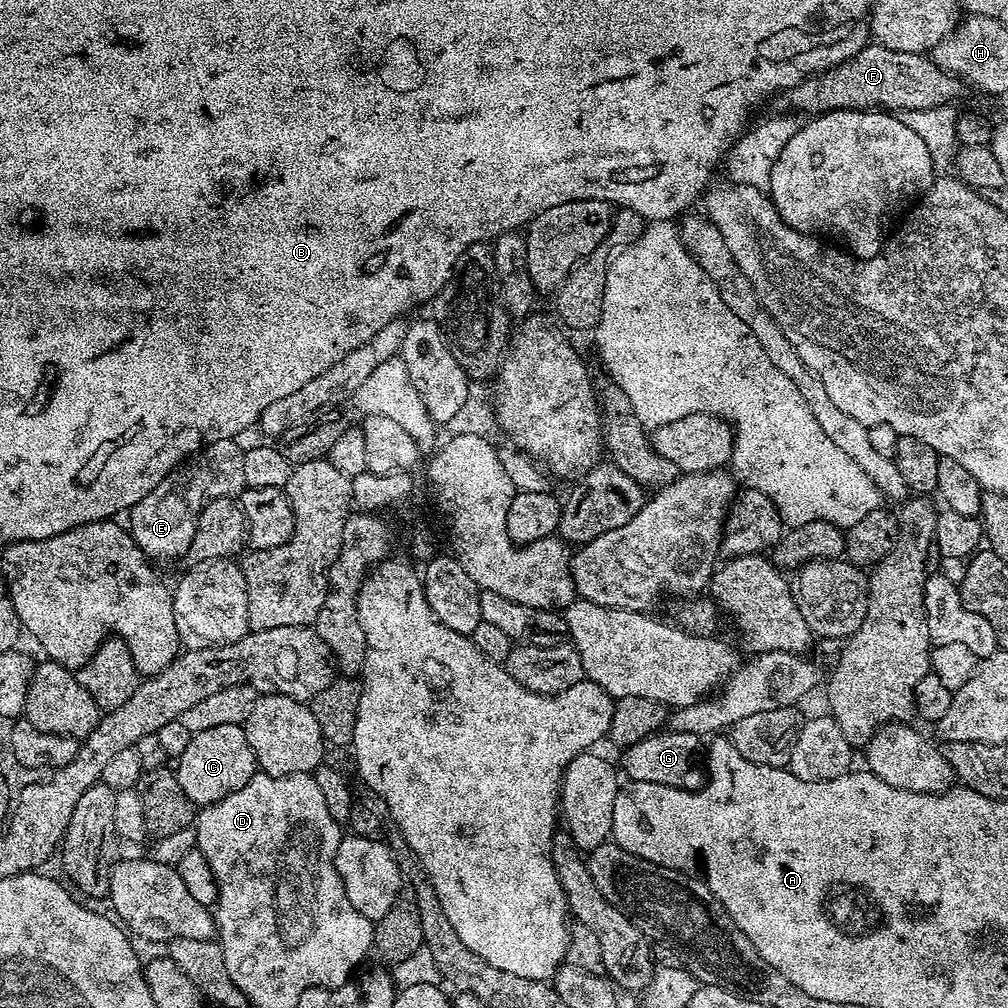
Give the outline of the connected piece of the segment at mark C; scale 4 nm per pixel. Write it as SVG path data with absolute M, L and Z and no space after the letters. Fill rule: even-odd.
M231 724L193 732L190 746L186 746L186 750L182 750L182 754L175 761L174 771L178 786L186 790L186 798L190 798L194 805L203 806L216 804L222 798L234 794L234 790L242 790L242 786L250 782L250 778L256 775L258 769L254 750L250 750L250 742L243 727Z

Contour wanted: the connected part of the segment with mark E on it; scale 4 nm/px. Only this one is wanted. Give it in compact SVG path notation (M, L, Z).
M233 438L207 444L178 465L169 476L162 478L162 482L158 482L158 486L154 486L154 490L142 498L142 502L130 509L126 516L126 527L149 561L187 557L194 542L196 523L200 521L206 505L218 498L239 497L244 491L244 448L240 442Z

